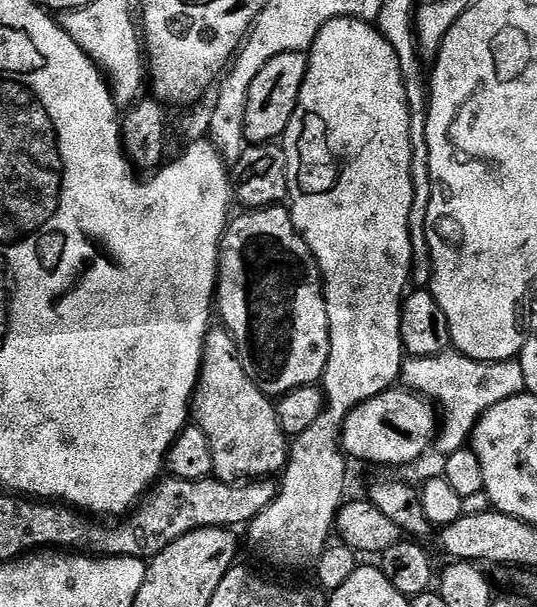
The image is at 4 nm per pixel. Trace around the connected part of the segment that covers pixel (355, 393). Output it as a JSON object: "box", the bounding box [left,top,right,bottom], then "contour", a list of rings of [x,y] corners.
{"box":[248,16,416,568],"contour":[[[352,16],[328,21],[308,50],[306,77],[284,137],[290,217],[322,272],[326,294],[330,357],[320,381],[324,407],[320,418],[316,418],[304,434],[293,437],[277,496],[248,525],[255,550],[282,568],[313,565],[331,543],[338,509],[347,495],[348,457],[342,446],[346,415],[364,401],[376,398],[381,392],[389,392],[399,383],[402,374],[402,301],[408,292],[406,283],[410,280],[410,267],[416,264],[409,234],[413,202],[409,116],[400,59],[377,27]]]}

